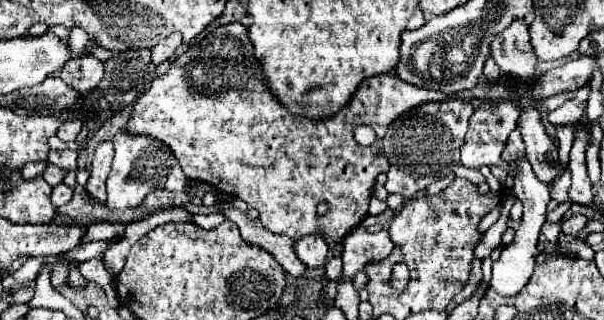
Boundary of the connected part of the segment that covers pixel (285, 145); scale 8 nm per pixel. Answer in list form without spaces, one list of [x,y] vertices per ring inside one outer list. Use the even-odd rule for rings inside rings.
[[[232,22],[214,28],[200,44],[194,44],[186,54],[178,56],[164,76],[152,80],[150,88],[136,98],[128,132],[150,134],[168,144],[188,178],[208,182],[216,192],[244,200],[250,208],[260,212],[260,222],[266,230],[292,240],[300,240],[308,234],[324,234],[328,240],[338,242],[368,216],[376,176],[388,172],[388,158],[382,152],[386,128],[402,112],[442,98],[446,98],[442,92],[416,88],[396,74],[380,74],[366,78],[352,100],[326,122],[294,116],[266,88],[264,74],[248,40],[248,28],[240,22]],[[360,124],[376,130],[378,138],[372,146],[360,146],[354,140],[354,128]],[[320,202],[328,204],[328,212],[318,218],[316,206]]]

